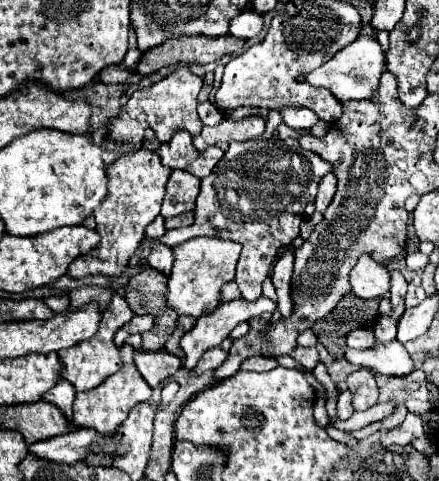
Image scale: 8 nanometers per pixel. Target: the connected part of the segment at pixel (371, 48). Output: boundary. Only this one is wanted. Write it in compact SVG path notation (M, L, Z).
M360 35L356 41L352 41L348 47L344 47L340 53L336 53L330 61L326 61L320 69L314 69L314 73L308 75L308 81L316 87L326 87L334 93L338 101L360 101L370 99L376 95L380 87L380 77L386 71L386 53L376 37Z

